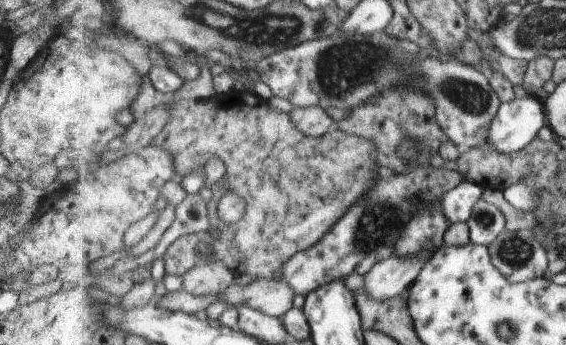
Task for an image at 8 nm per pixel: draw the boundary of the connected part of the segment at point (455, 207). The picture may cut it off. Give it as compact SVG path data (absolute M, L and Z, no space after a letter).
M465 180L458 188L444 196L445 213L454 223L469 222L475 213L478 202L482 200L485 187L477 182Z

